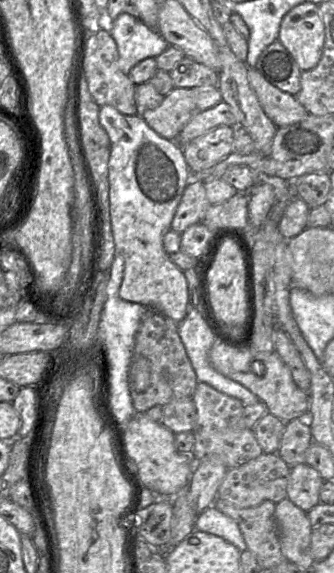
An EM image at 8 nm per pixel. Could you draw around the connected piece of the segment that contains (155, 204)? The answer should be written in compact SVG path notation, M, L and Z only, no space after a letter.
M104 105L99 110L99 122L106 131L110 140L110 156L108 162L108 181L109 181L109 203L110 203L110 217L112 225L112 233L114 244L118 255L121 255L125 262L125 269L123 280L119 290L119 296L125 300L141 304L148 309L153 309L163 314L175 323L181 322L188 311L188 288L187 280L184 271L179 269L168 257L163 247L163 237L170 230L171 222L175 215L177 206L181 200L183 191L189 181L192 179L186 160L183 155L182 147L175 141L167 140L158 135L149 125L144 121L140 115L123 115L112 106Z

